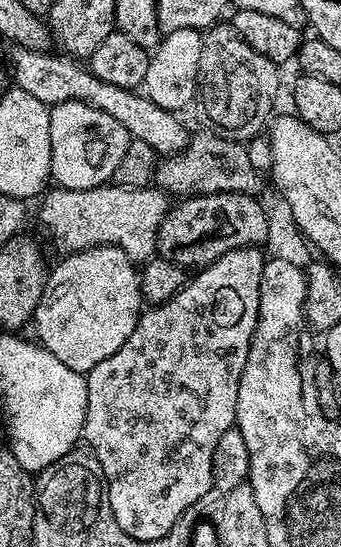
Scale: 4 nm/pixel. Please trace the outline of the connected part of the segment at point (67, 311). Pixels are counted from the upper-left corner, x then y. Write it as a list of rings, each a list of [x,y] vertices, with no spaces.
[[[86,247],[83,251],[75,251],[64,256],[65,259],[57,268],[48,272],[43,297],[39,297],[39,305],[35,309],[31,323],[37,326],[36,338],[42,347],[47,348],[67,369],[87,373],[99,365],[99,361],[107,361],[115,349],[131,337],[135,325],[141,319],[143,296],[138,268],[133,260],[118,247]]]

